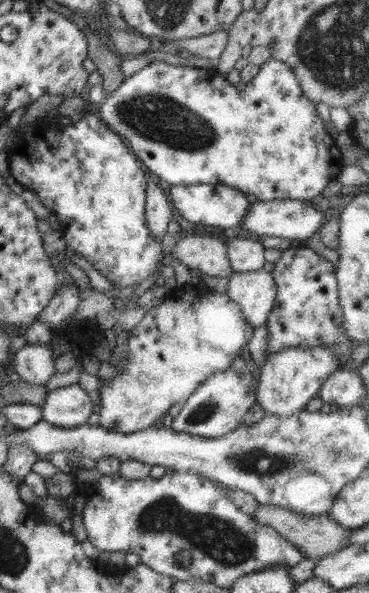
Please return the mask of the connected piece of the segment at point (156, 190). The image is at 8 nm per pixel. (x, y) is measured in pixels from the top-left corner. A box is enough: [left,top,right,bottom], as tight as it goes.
[145,174,174,238]

